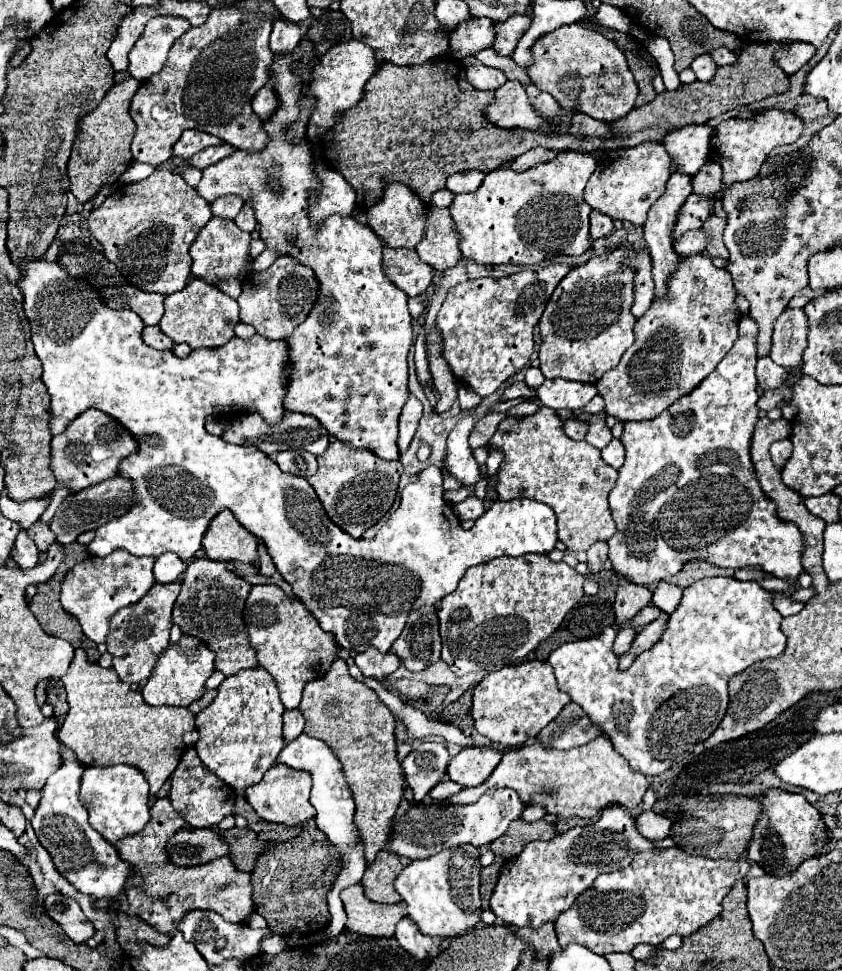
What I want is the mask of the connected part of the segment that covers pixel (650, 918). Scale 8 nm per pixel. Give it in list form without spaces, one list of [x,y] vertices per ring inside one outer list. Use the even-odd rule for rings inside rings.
[[[654,848],[636,854],[630,866],[612,874],[600,874],[592,888],[576,896],[572,908],[562,912],[554,922],[560,946],[568,946],[570,942],[582,944],[596,954],[608,952],[630,952],[636,944],[658,946],[668,936],[688,936],[696,932],[700,926],[708,924],[714,916],[722,912],[722,898],[730,892],[736,880],[746,878],[750,864],[746,860],[708,860],[702,856],[690,856],[680,848]]]

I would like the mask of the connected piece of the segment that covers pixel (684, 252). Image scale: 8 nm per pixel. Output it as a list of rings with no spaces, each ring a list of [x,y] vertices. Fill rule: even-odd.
[[[692,230],[686,236],[680,236],[676,240],[674,250],[678,256],[688,256],[688,254],[702,252],[706,248],[706,244],[708,244],[708,236],[702,230]]]

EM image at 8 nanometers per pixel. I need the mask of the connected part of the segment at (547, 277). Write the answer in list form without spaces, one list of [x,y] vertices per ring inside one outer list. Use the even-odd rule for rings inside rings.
[[[548,264],[536,270],[522,270],[506,278],[478,278],[468,280],[458,286],[454,286],[436,318],[438,328],[442,330],[444,338],[444,358],[448,360],[454,376],[458,382],[468,384],[478,396],[490,396],[494,394],[510,376],[514,376],[520,368],[524,368],[530,360],[532,348],[534,348],[534,326],[538,324],[546,302],[550,300],[556,284],[568,274],[568,264]]]

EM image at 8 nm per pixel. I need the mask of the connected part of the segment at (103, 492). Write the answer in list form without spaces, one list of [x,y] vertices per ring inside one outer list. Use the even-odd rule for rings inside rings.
[[[116,476],[116,478],[104,480],[100,484],[94,484],[90,488],[84,488],[82,492],[66,496],[62,506],[58,508],[58,512],[54,514],[54,518],[50,522],[50,526],[56,534],[56,540],[64,546],[72,544],[78,534],[82,534],[86,530],[96,530],[98,526],[126,514],[132,506],[132,494],[134,494],[134,482],[130,478]]]

